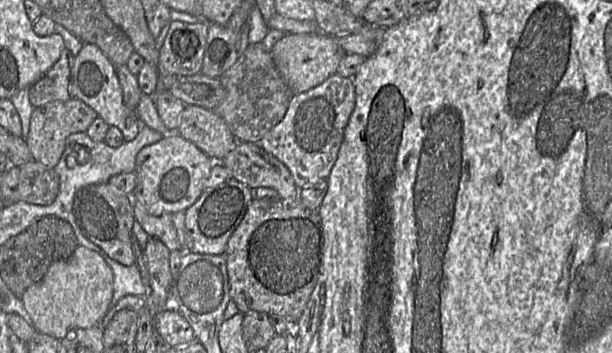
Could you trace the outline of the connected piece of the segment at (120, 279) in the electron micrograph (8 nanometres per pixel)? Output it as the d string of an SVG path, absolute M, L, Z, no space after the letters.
M77 234L79 246L86 247L100 254L114 275L112 304L116 304L126 295L146 296L147 289L143 284L137 265L125 266L111 259L99 246L82 234Z

